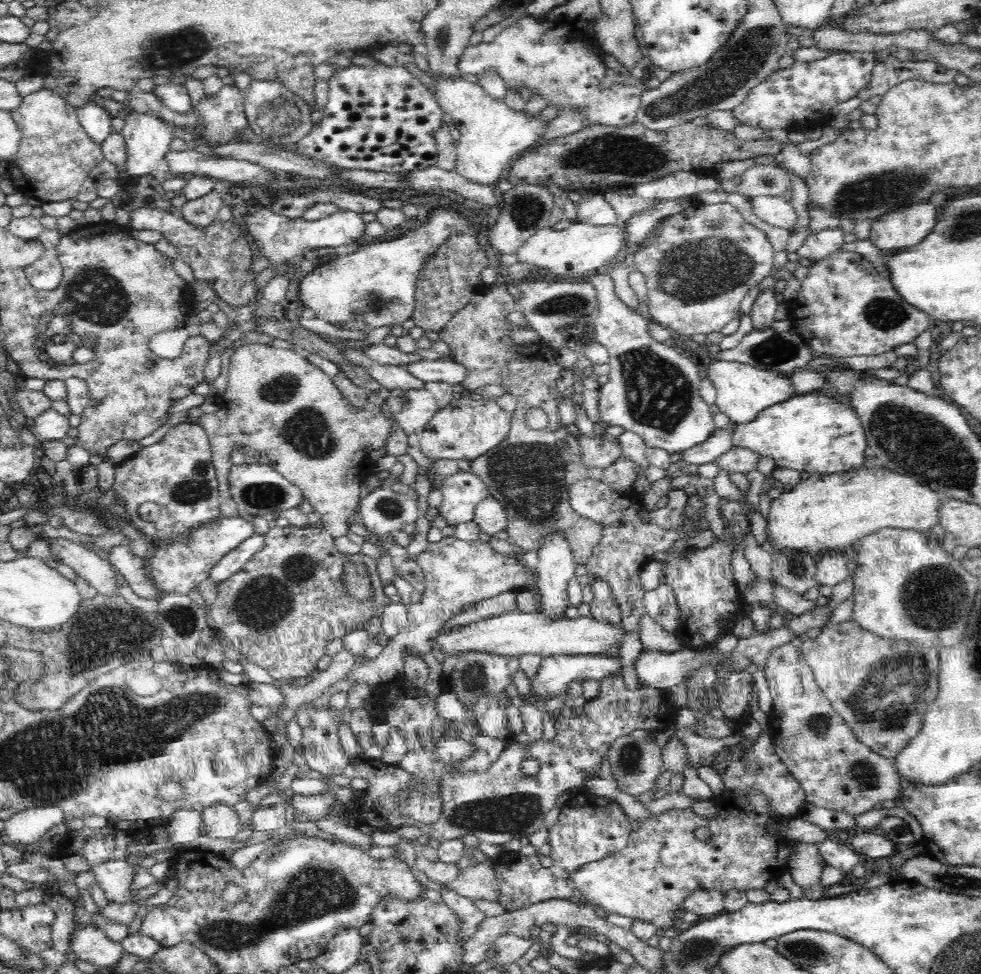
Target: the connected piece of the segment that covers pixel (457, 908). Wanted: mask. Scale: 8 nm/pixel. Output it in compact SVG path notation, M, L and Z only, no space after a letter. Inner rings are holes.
M450 884L439 885L438 892L441 894L442 902L455 913L459 920L455 942L463 945L479 929L480 923L486 918L486 915L478 909L474 901L456 894Z

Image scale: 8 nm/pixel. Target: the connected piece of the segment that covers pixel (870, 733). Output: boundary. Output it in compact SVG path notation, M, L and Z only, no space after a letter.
M852 619L822 628L818 637L804 640L800 650L812 667L816 682L832 703L834 710L837 710L852 728L856 738L872 751L891 759L904 748L907 740L919 731L925 706L935 699L938 692L938 648L877 636L861 628Z

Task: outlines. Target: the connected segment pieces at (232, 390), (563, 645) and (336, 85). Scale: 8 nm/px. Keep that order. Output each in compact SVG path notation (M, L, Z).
M247 343L247 344L242 344L242 346L238 346L238 348L232 349L232 357L230 358L230 363L229 363L229 368L228 368L227 388L225 390L225 392L223 393L223 397L224 397L224 404L220 407L220 409L218 409L214 413L204 413L204 414L202 414L202 416L200 416L200 418L198 418L198 423L199 423L200 427L204 428L204 431L206 432L206 434L208 434L208 440L210 440L210 446L212 446L212 460L214 462L214 466L216 469L216 479L218 480L218 484L220 484L220 486L218 486L218 489L219 489L218 501L220 502L220 516L216 516L216 518L214 518L210 523L205 523L202 526L206 526L206 524L212 524L212 522L220 522L220 520L222 520L222 518L240 518L241 517L242 512L238 510L238 505L236 504L236 502L232 499L232 497L230 495L229 483L228 483L229 472L230 472L231 467L233 465L232 461L230 459L230 453L235 448L240 446L240 447L243 447L247 450L258 451L262 455L266 456L266 458L269 460L267 462L268 466L275 468L276 471L278 471L280 474L284 475L288 481L290 481L290 482L292 482L292 484L298 486L298 488L300 488L301 492L303 493L304 499L306 499L306 502L310 503L310 506L312 506L312 510L314 511L314 514L316 514L316 516L318 516L318 520L320 520L320 523L318 523L318 524L321 524L321 527L323 527L333 538L339 538L341 536L345 536L349 532L350 516L353 513L353 511L359 506L358 502L360 502L360 494L362 494L362 492L360 492L361 491L360 486L362 486L362 484L364 484L364 481L365 481L363 479L368 479L368 477L370 475L374 475L375 473L377 473L378 470L376 470L376 464L378 464L378 462L380 462L380 458L384 458L384 456L388 456L388 449L386 449L386 444L388 444L388 438L390 438L390 434L392 434L392 428L394 428L394 421L392 421L392 419L390 419L390 417L386 416L386 412L384 412L384 410L382 410L382 408L380 408L380 406L382 406L382 404L384 404L384 402L386 402L385 393L376 392L376 391L371 392L367 396L365 403L361 407L356 407L356 405L352 405L352 401L350 401L350 400L346 399L346 397L344 397L344 393L340 392L340 389L336 388L336 385L334 384L333 379L330 378L330 376L328 376L328 374L324 374L324 372L322 372L322 370L320 370L320 368L318 368L318 366L314 366L314 364L312 364L312 362L310 362L310 360L308 360L308 358L306 358L305 355L300 354L298 352L295 352L294 350L287 350L286 348L275 348L274 346L270 346L268 344Z
M517 610L504 611L498 616L484 620L452 632L440 635L432 650L442 650L444 656L450 653L459 653L468 649L498 653L498 655L538 654L543 659L547 656L574 656L576 654L596 655L610 646L621 645L624 638L624 628L600 623L593 617L581 616L577 620L561 619L550 621L543 613L518 612Z
M350 65L341 69L330 81L322 120L313 126L309 134L296 142L298 153L326 161L344 168L372 170L374 172L401 172L422 170L434 166L439 150L435 132L442 128L443 112L430 89L409 72L405 66L364 67Z

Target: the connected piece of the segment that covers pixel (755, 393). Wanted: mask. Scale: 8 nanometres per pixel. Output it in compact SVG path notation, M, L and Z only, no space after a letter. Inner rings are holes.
M724 360L702 361L701 365L704 366L706 378L712 383L713 390L716 391L716 406L732 422L747 423L756 416L757 412L794 396L791 379L781 374L760 370L741 362Z

